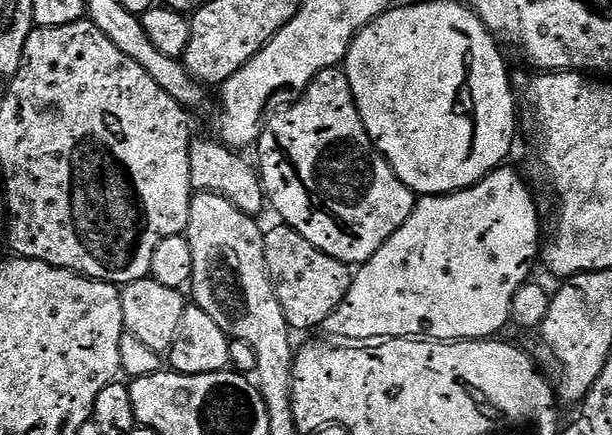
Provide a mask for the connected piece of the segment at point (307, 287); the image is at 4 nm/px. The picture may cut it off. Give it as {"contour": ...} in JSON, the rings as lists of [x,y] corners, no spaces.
{"contour":[[[275,223],[263,235],[265,247],[265,263],[273,283],[273,291],[277,295],[277,303],[281,303],[281,311],[292,330],[315,329],[326,326],[329,315],[341,307],[345,295],[351,286],[352,270],[343,261],[325,255],[309,239],[305,239],[288,225]]]}

